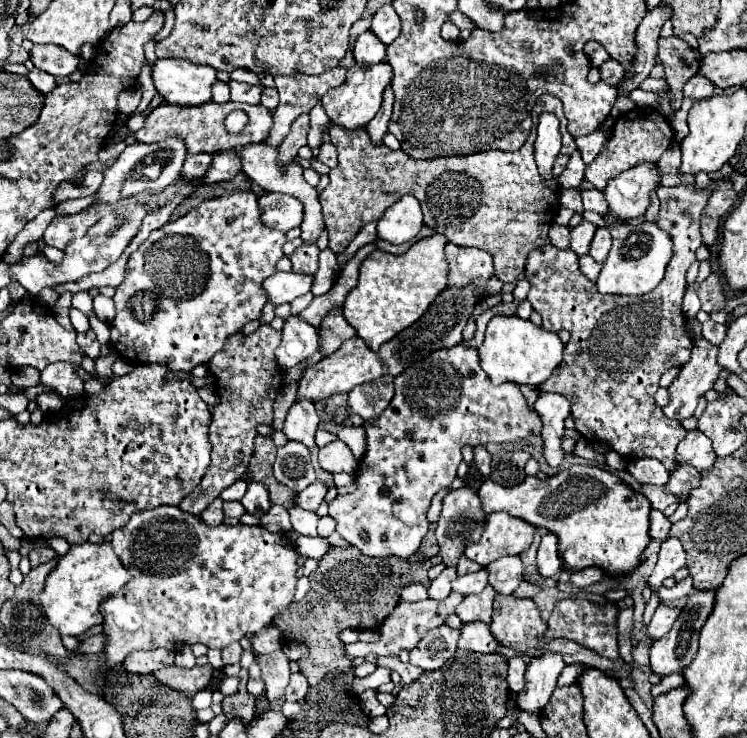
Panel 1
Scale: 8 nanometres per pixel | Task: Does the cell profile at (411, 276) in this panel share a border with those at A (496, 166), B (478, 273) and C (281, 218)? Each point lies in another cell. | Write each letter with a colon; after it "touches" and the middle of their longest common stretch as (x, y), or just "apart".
A: touches (443, 235)
B: touches (447, 264)
C: apart

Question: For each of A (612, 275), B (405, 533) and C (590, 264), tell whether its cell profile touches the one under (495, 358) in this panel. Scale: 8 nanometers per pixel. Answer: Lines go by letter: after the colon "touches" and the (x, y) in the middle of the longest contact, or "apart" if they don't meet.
A: apart
B: touches (488, 375)
C: apart

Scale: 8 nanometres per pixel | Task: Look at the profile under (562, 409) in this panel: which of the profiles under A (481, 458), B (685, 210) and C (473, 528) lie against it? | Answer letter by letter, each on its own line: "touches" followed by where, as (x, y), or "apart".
A: apart
B: touches (562, 396)
C: apart

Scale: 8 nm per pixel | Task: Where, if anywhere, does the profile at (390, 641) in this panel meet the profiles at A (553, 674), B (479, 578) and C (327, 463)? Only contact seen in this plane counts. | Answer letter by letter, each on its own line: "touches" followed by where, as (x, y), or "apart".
A: apart
B: touches (458, 592)
C: apart

